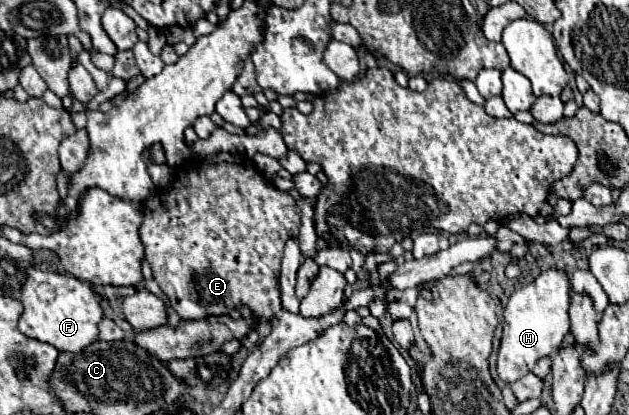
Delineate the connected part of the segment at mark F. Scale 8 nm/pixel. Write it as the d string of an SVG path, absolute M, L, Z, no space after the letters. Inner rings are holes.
M30 266L26 270L26 284L20 292L20 300L24 304L24 312L20 316L18 328L28 338L46 342L58 350L78 352L92 344L98 338L98 324L102 320L102 308L96 298L92 286L84 280L78 280L70 274L44 272L40 268ZM40 288L50 288L48 294L40 294Z

